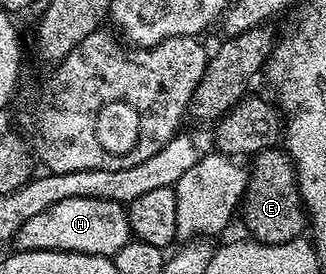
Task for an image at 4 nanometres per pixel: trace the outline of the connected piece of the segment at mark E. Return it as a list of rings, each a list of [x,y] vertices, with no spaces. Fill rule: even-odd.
[[[277,146],[272,149],[262,150],[260,153],[253,157],[251,162],[254,163],[249,163],[248,166],[248,181],[246,183],[246,197],[244,199],[244,210],[246,206],[246,230],[248,233],[250,233],[247,235],[249,235],[253,241],[263,242],[264,244],[284,244],[285,242],[291,242],[292,240],[303,237],[303,235],[305,235],[308,230],[308,215],[305,206],[302,205],[302,197],[298,191],[298,176],[296,173],[296,167],[293,163],[293,158],[291,158],[285,149]]]

